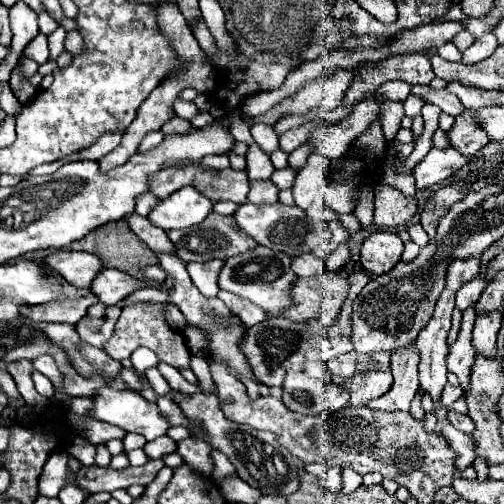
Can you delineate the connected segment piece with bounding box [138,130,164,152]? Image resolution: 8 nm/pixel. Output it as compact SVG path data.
M156 130L156 132L152 132L152 134L146 134L144 140L142 140L142 144L140 144L140 148L138 148L138 152L144 152L144 150L150 150L150 148L156 148L163 139L164 136L160 130Z

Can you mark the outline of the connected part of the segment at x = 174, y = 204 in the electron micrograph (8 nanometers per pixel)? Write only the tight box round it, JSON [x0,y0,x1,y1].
[148,186,214,230]

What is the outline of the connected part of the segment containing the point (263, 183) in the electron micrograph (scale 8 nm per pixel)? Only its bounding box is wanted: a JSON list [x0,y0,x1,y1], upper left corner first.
[248,180,278,204]

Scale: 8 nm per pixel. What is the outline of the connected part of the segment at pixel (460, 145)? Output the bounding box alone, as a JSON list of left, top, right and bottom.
[448,110,490,158]

